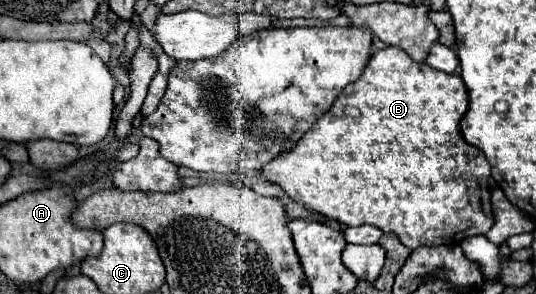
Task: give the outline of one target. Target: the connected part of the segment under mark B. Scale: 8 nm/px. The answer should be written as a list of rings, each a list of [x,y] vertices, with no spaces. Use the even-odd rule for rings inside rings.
[[[387,46],[383,50],[377,50],[371,54],[363,74],[359,80],[355,80],[353,84],[349,84],[347,88],[341,90],[341,96],[337,96],[337,100],[333,102],[333,106],[313,124],[313,128],[309,128],[309,132],[305,132],[305,136],[301,136],[299,144],[293,146],[293,150],[285,150],[281,152],[281,156],[273,158],[271,162],[267,162],[261,168],[261,174],[273,182],[279,184],[287,196],[295,202],[303,202],[307,208],[339,220],[347,226],[361,226],[361,224],[373,224],[377,228],[381,228],[383,232],[395,232],[401,242],[407,248],[419,248],[419,246],[453,246],[459,244],[463,238],[473,236],[473,234],[487,234],[489,228],[493,226],[493,210],[491,210],[491,196],[489,196],[489,188],[487,188],[487,178],[491,174],[491,166],[487,162],[487,158],[483,156],[481,150],[477,150],[475,146],[467,144],[459,132],[459,122],[465,116],[469,106],[469,96],[465,90],[463,80],[457,74],[443,74],[435,68],[431,68],[429,64],[417,64],[413,62],[405,52],[401,52],[399,48]]]

